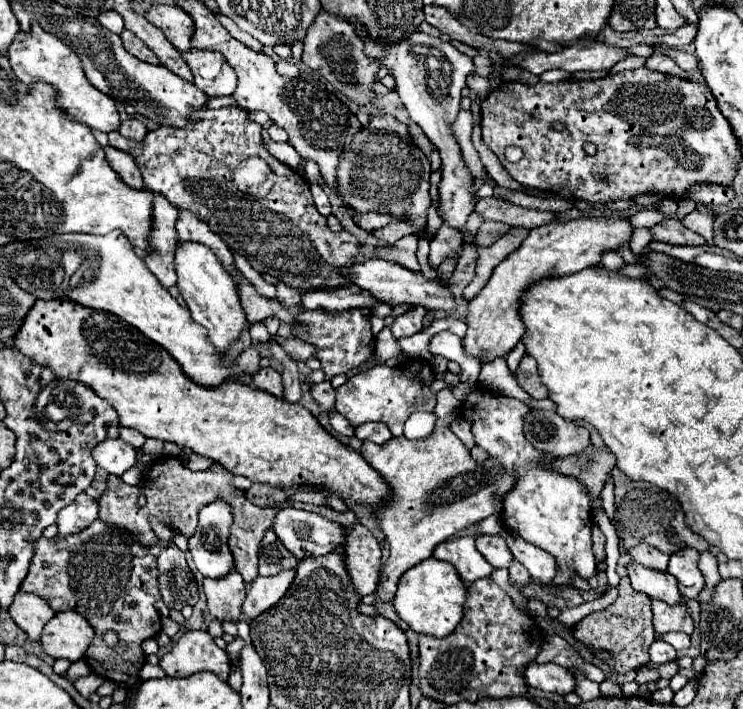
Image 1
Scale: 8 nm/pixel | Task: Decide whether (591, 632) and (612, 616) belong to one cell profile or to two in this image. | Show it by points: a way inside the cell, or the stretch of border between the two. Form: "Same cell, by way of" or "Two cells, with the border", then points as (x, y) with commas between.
Same cell, by way of (607, 627)

